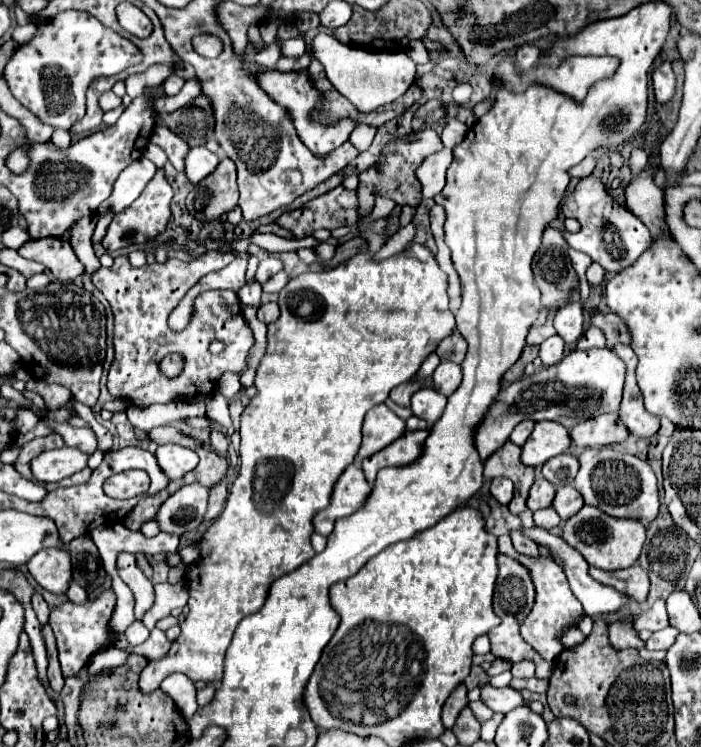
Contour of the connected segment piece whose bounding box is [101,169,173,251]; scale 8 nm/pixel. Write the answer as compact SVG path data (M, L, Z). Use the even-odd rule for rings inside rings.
M157 169L155 177L149 181L145 191L127 209L123 209L121 213L117 213L113 217L113 221L107 227L107 233L105 233L103 241L101 241L101 245L107 251L117 251L117 249L123 249L127 245L143 245L149 239L155 239L165 229L167 219L171 215L171 209L169 209L171 197L173 197L173 189L171 189L171 185L165 179L163 169Z

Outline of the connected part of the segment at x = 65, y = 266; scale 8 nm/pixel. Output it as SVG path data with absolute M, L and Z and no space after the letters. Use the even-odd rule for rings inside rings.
M35 239L19 247L19 255L43 263L57 281L73 281L83 275L83 263L77 259L73 247L61 239Z

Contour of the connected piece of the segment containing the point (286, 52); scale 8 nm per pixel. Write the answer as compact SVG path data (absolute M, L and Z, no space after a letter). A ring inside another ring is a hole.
M295 37L282 42L283 57L301 57L306 52L306 43L302 37Z

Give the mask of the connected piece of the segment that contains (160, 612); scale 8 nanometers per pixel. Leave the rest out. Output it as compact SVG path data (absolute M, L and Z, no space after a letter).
M157 583L155 585L155 605L145 613L143 617L143 625L147 629L153 629L155 623L163 617L167 617L175 607L185 607L187 605L187 587L185 583Z

